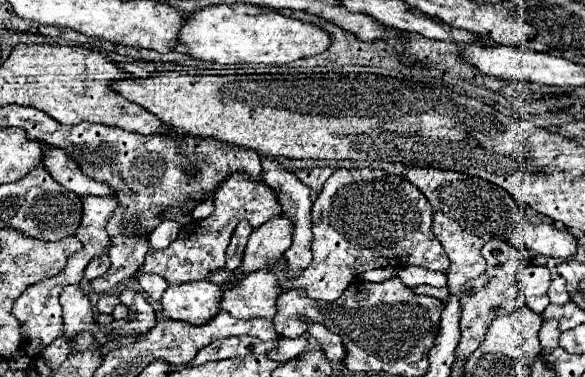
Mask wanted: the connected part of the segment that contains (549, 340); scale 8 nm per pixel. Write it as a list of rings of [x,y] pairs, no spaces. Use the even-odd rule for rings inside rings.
[[[545,321],[541,331],[539,331],[539,339],[541,339],[541,347],[549,347],[555,349],[559,345],[559,325],[557,321]]]

